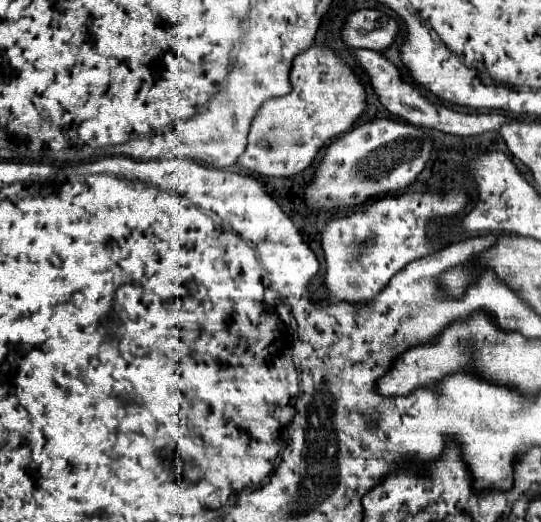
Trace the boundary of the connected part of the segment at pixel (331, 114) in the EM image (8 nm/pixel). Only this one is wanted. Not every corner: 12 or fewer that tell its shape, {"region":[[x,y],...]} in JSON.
{"region":[[329,47],[297,55],[291,93],[251,123],[245,169],[291,177],[365,109]]}

